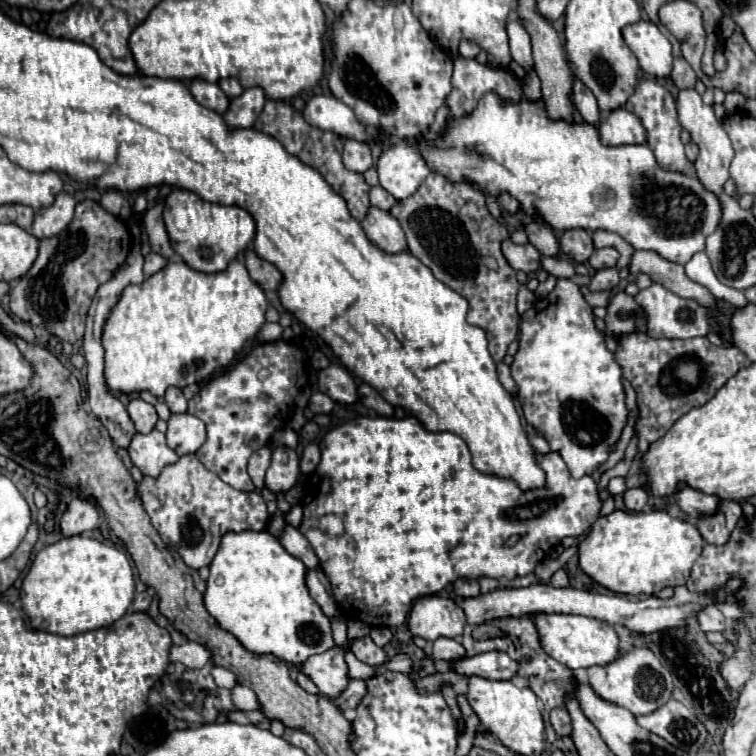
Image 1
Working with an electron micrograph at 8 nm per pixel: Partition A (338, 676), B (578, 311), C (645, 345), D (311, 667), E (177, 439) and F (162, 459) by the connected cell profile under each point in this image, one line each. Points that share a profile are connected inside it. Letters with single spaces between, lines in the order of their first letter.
A D
B
C
E
F

